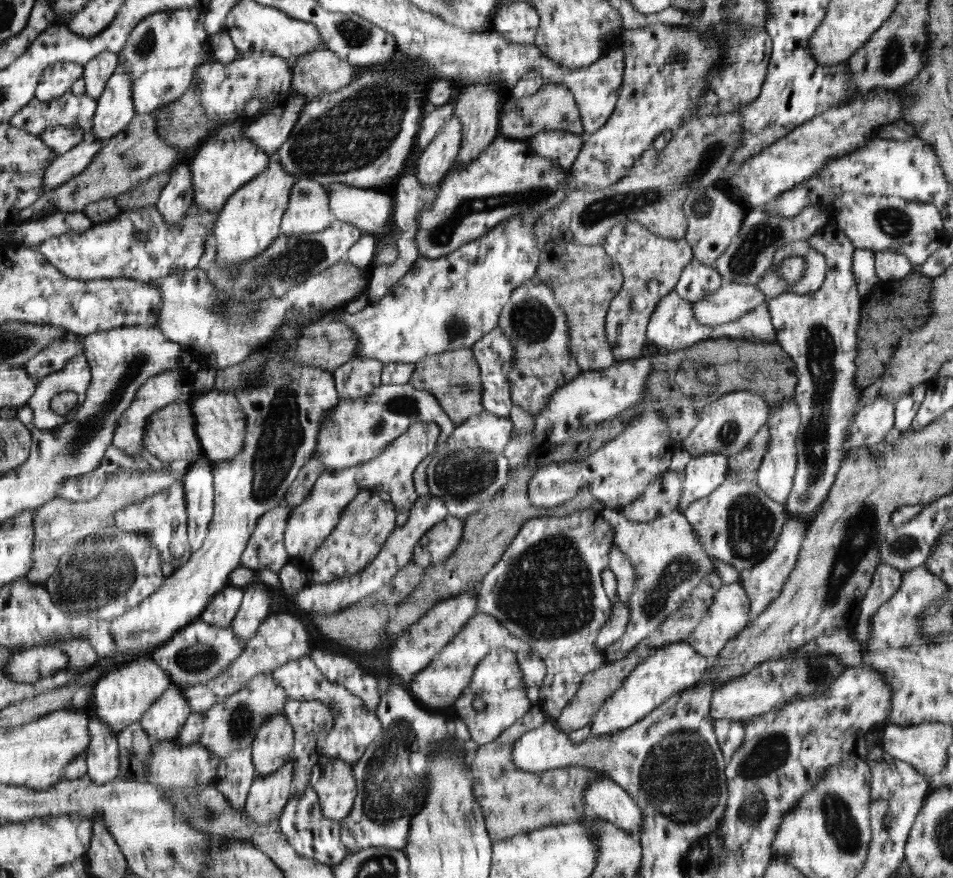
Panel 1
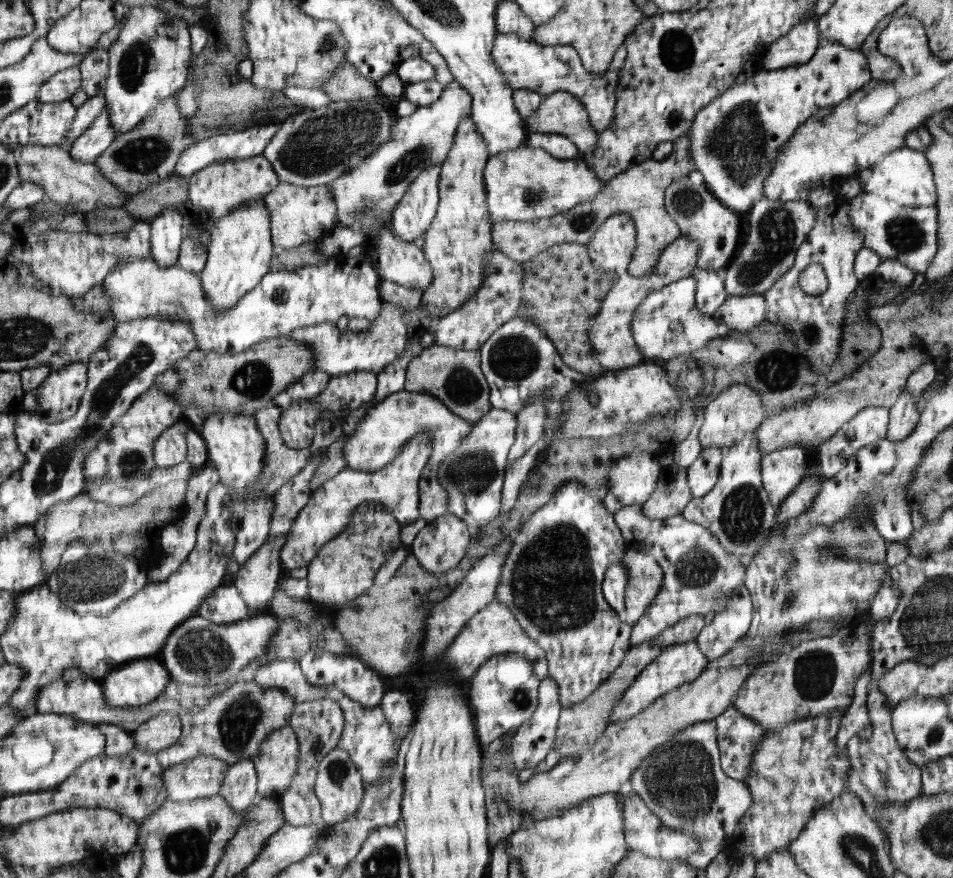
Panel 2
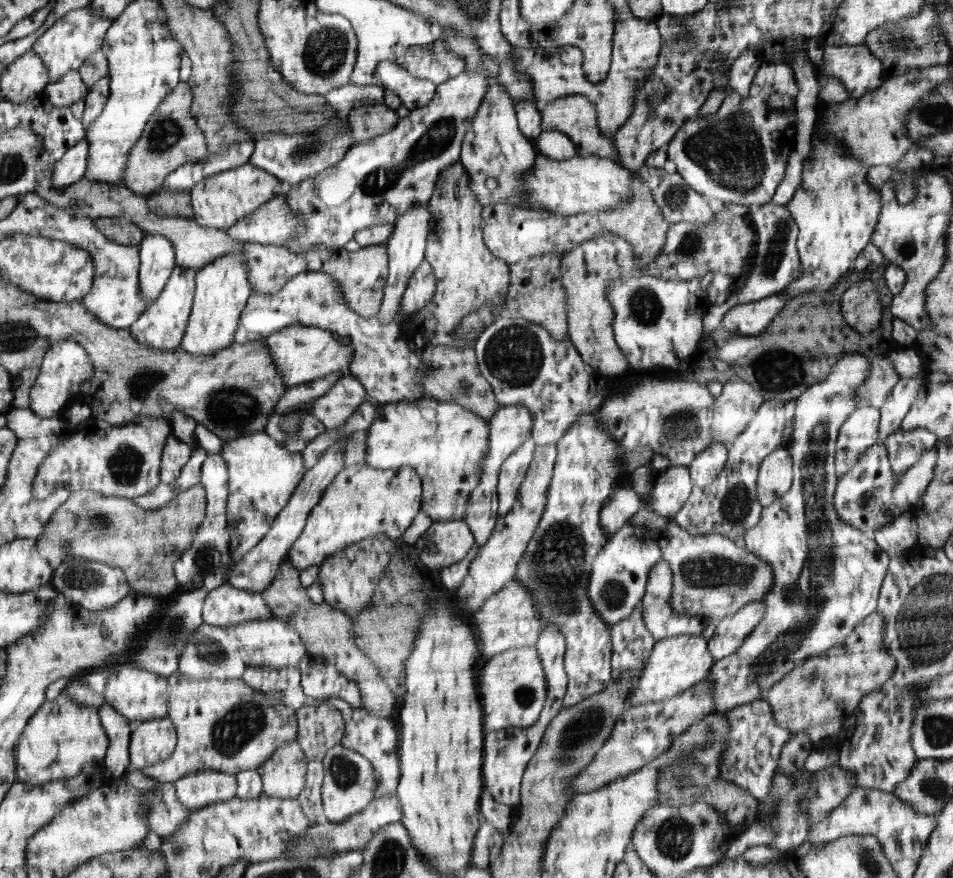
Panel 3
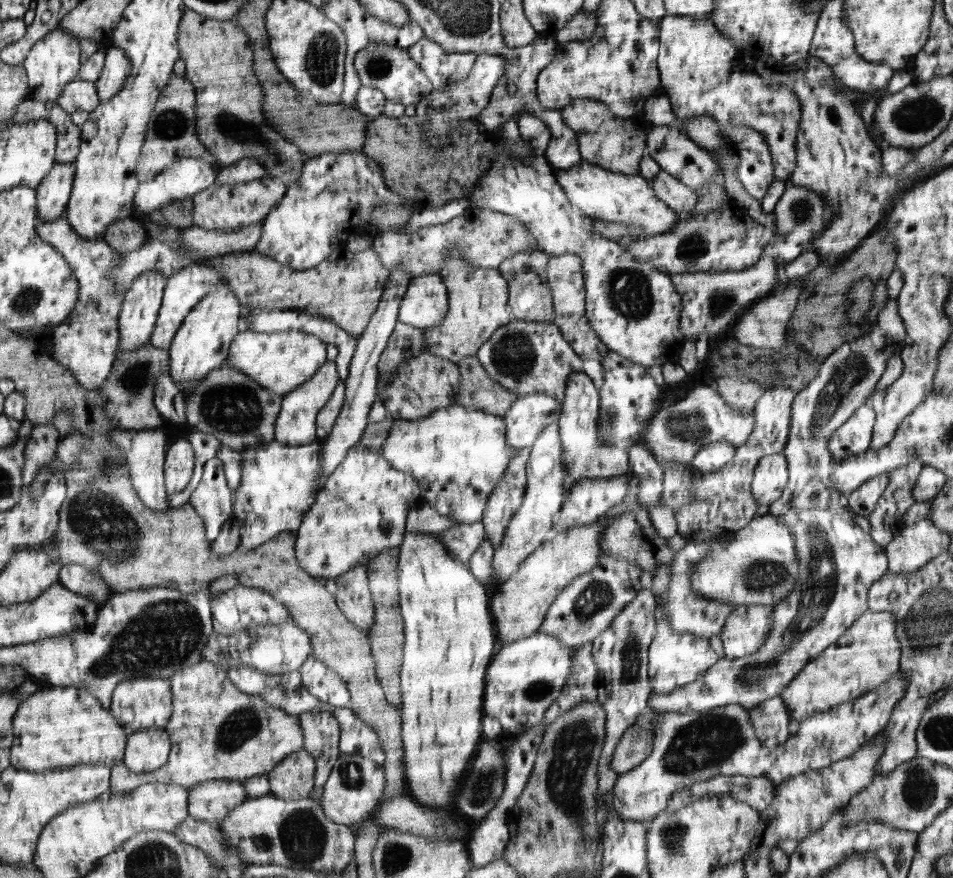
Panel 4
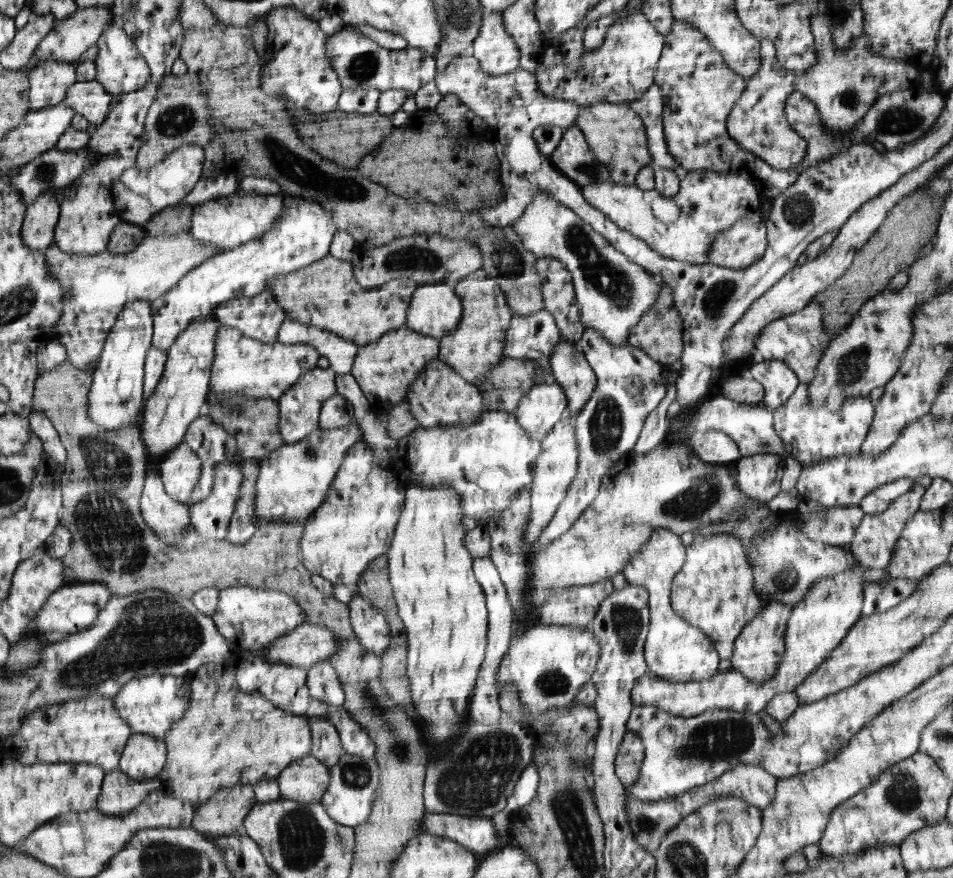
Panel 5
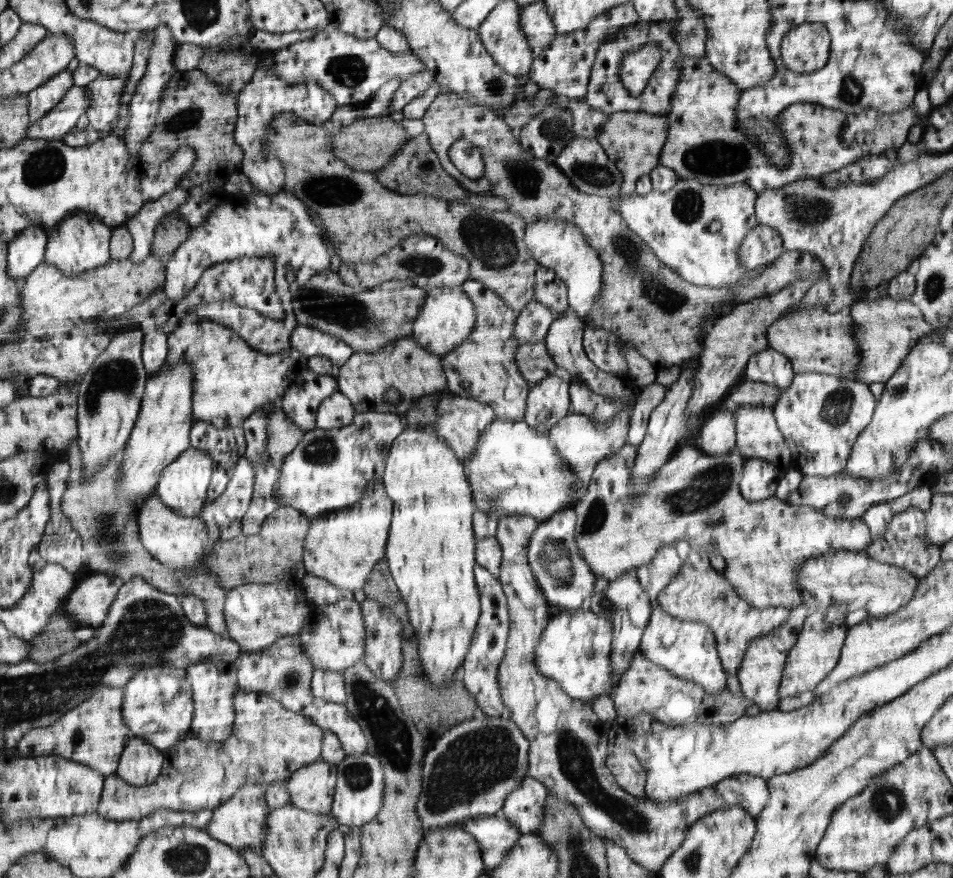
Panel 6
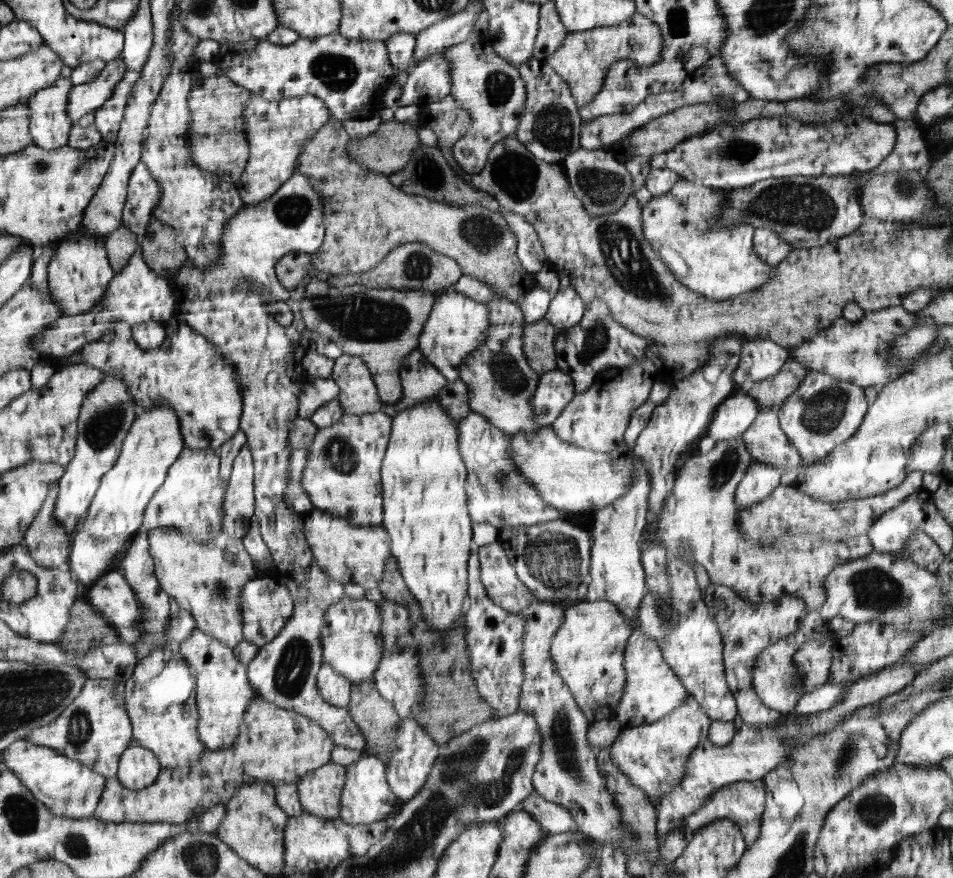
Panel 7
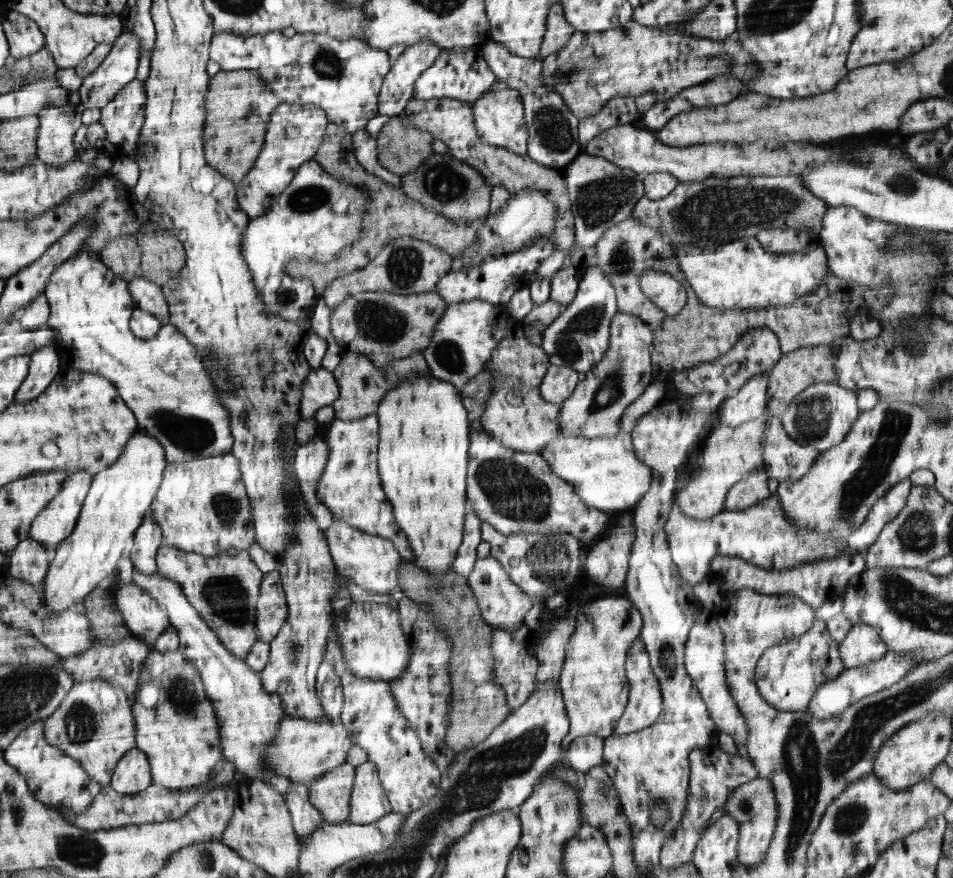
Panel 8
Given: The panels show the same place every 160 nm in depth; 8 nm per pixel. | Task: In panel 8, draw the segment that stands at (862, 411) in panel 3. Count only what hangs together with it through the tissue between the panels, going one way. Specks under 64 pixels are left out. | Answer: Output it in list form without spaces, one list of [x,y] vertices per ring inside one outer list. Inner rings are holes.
[[[815,383],[798,392],[780,417],[786,435],[799,446],[813,447],[818,452],[839,444],[859,414],[855,391],[833,383]]]

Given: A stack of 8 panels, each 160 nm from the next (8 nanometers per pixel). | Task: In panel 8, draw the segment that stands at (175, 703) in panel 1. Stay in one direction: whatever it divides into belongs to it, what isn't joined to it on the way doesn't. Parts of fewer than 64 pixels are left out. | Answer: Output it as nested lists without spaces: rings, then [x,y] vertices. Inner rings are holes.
[[[133,748],[121,756],[111,776],[110,788],[115,792],[135,794],[152,782],[150,764],[144,752]]]

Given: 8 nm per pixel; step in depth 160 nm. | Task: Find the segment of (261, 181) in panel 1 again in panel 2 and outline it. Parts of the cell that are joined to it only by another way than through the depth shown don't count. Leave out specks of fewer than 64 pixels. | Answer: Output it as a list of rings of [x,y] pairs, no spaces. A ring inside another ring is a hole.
[[[264,197],[254,200],[252,204],[244,204],[236,208],[227,216],[217,219],[208,226],[210,232],[208,245],[206,246],[206,261],[200,270],[200,285],[204,296],[216,310],[231,308],[243,295],[252,288],[259,286],[260,279],[268,274],[269,262],[271,260],[271,220],[268,219],[267,205]]]

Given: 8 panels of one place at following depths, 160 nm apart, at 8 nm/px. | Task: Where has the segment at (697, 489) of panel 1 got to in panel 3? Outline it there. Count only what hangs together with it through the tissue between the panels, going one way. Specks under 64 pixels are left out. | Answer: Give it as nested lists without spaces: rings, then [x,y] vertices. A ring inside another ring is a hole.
[[[712,441],[705,450],[698,452],[693,460],[686,466],[688,468],[689,480],[692,487],[705,487],[712,484],[723,469],[727,460],[728,450],[722,443]]]

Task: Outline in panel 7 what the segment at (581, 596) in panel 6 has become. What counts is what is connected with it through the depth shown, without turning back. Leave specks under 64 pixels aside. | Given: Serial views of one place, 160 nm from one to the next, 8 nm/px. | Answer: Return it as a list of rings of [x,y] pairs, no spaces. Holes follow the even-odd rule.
[[[551,520],[545,523],[539,523],[531,526],[517,526],[510,529],[510,531],[503,531],[499,533],[497,542],[504,543],[507,550],[507,557],[510,557],[512,567],[517,572],[516,577],[526,586],[527,590],[537,600],[548,603],[550,600],[557,600],[557,598],[565,599],[572,598],[575,595],[575,589],[581,582],[585,584],[588,577],[588,568],[590,561],[590,533],[583,530],[575,521],[570,520]]]

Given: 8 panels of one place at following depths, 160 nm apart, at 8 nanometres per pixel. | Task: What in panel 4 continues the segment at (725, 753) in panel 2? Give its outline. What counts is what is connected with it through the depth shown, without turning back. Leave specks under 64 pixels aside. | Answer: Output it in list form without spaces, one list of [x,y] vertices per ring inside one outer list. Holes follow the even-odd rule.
[[[779,695],[760,702],[747,712],[761,746],[771,750],[789,736],[787,723],[790,718]]]

